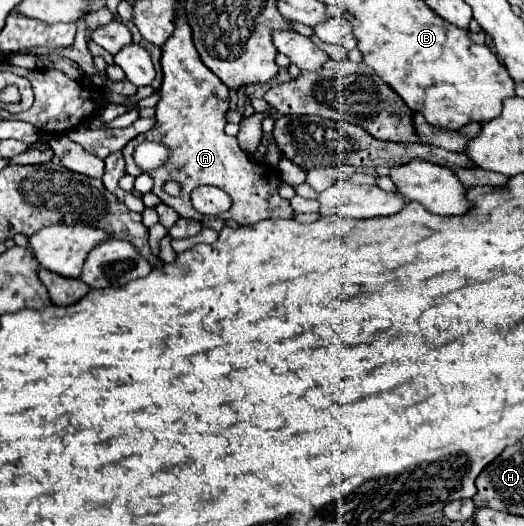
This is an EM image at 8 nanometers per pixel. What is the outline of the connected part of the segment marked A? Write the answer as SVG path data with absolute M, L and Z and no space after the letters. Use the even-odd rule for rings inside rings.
M182 17L182 23L178 23L178 31L174 31L174 35L166 41L166 51L162 51L162 71L164 81L160 87L162 99L156 105L156 125L146 135L132 139L122 149L122 155L126 159L126 171L134 177L144 173L134 163L132 151L144 139L152 139L166 145L174 159L166 161L160 169L152 169L148 173L154 179L152 191L180 217L200 221L200 213L190 203L192 189L204 183L222 183L222 189L232 199L232 207L226 213L222 213L222 219L234 219L240 225L252 225L268 217L292 219L294 209L290 207L290 201L278 195L278 187L282 183L280 173L276 173L274 167L270 169L264 163L254 163L246 159L246 153L238 147L238 139L224 133L224 113L228 111L228 87L218 83L218 79L214 79L214 75L210 75L210 71L202 67L202 61L194 51L186 17ZM166 181L178 181L182 185L178 197L172 197L164 191Z

